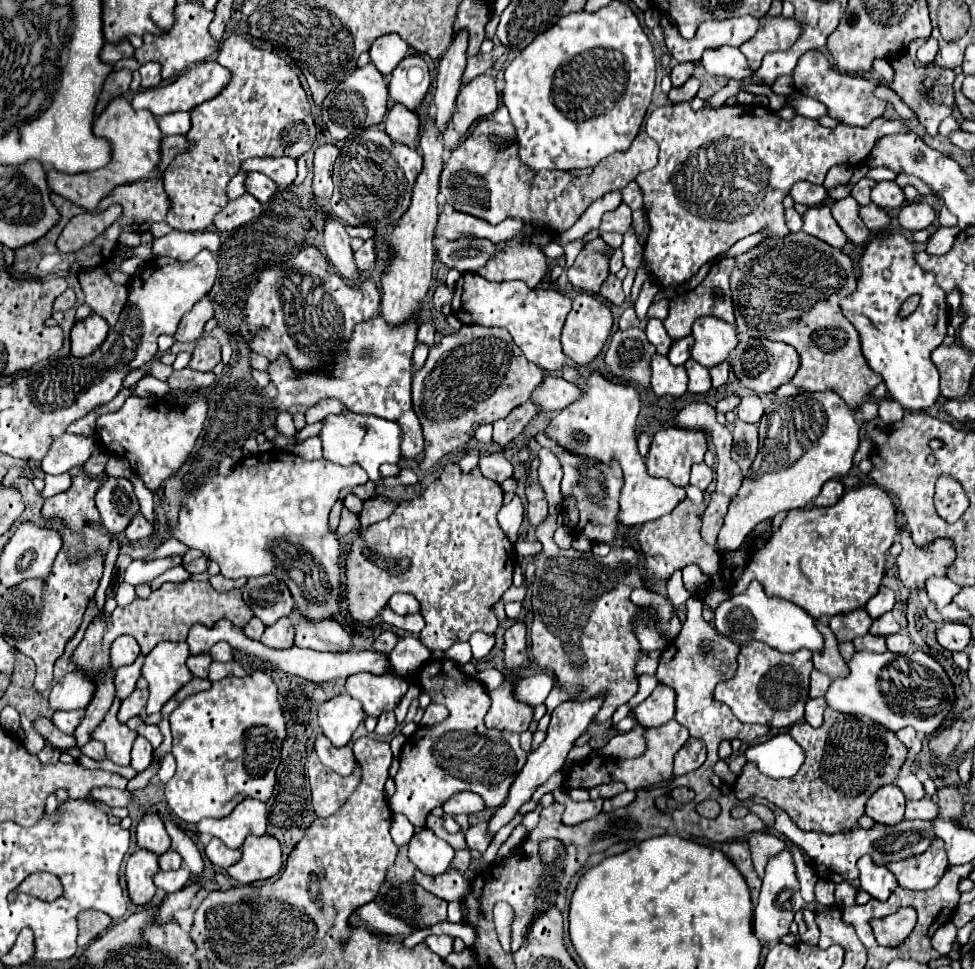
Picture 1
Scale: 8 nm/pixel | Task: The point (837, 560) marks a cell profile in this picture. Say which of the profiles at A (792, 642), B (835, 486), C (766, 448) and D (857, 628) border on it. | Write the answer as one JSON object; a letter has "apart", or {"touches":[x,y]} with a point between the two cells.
{"A":{"touches":[776,598]},"B":{"touches":[833,503]},"C":{"touches":[795,508]},"D":{"touches":[844,614]}}

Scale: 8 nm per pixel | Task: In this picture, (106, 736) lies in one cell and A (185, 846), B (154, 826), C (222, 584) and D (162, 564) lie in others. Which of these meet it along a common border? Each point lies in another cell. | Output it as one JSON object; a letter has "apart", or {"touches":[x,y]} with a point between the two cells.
{"A":"apart","B":"apart","C":"apart","D":"apart"}

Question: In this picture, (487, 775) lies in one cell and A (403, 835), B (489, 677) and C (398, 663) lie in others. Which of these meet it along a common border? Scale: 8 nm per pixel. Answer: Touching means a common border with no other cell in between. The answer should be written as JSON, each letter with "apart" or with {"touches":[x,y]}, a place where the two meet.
{"A":{"touches":[405,818]},"B":{"touches":[480,683]},"C":{"touches":[421,666]}}

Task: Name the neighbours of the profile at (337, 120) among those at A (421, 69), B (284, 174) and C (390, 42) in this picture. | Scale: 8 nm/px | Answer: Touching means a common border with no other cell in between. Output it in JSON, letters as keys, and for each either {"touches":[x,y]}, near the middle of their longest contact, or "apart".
{"A":{"touches":[387,88]},"B":"apart","C":{"touches":[377,69]}}

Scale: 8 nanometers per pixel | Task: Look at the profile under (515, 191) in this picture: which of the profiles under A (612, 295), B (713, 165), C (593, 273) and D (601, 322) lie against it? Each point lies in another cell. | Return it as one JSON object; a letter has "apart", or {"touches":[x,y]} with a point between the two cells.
{"A":"apart","B":{"touches":[657,155]},"C":"apart","D":"apart"}

